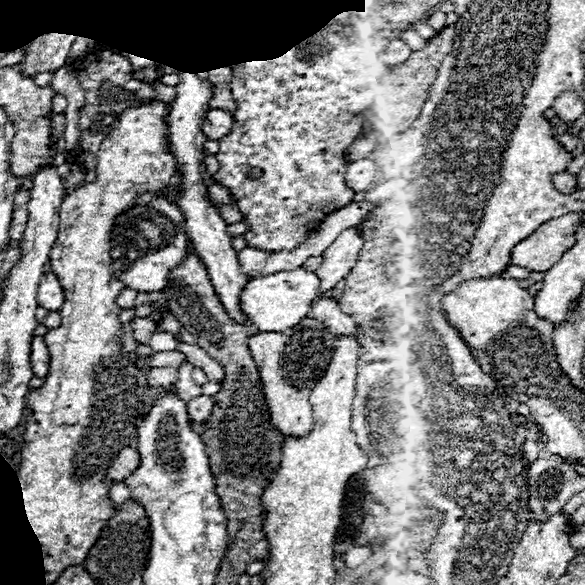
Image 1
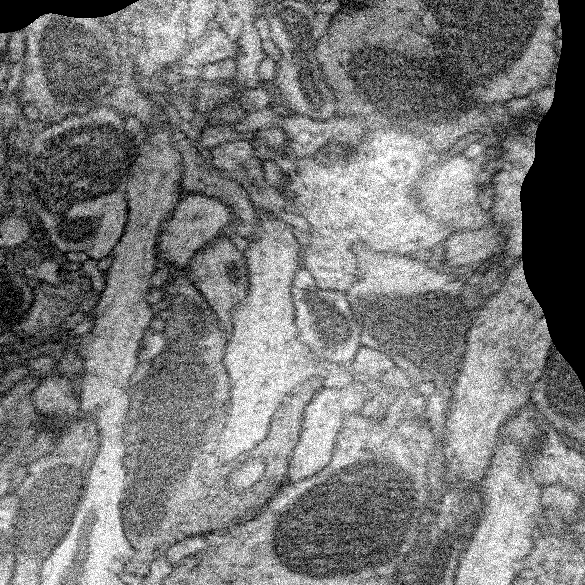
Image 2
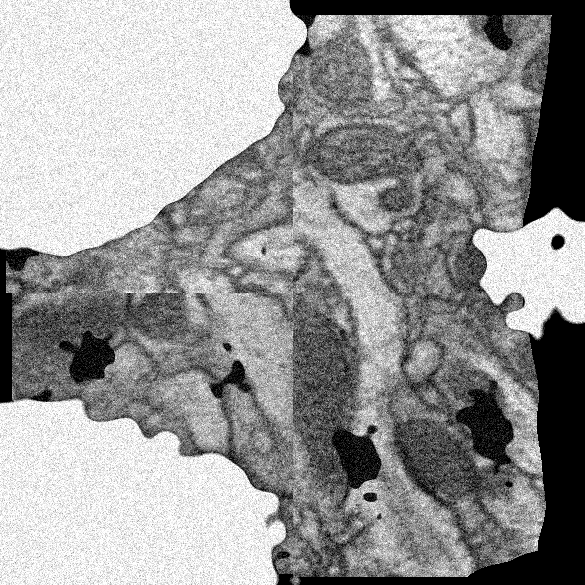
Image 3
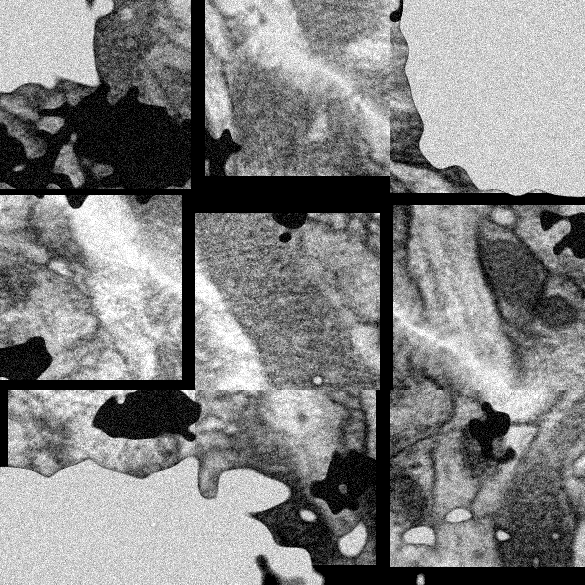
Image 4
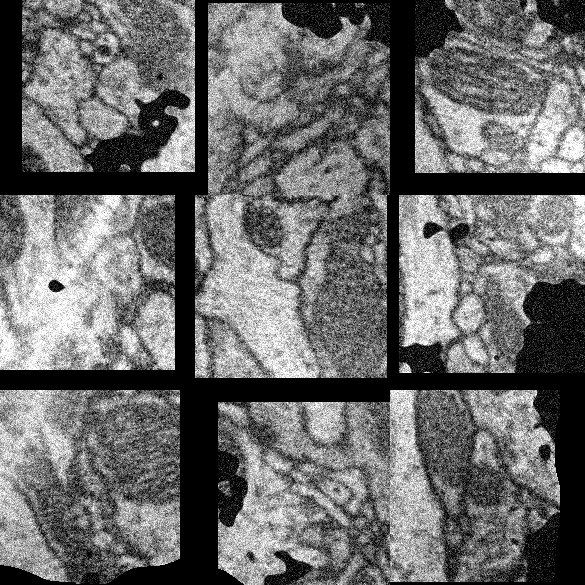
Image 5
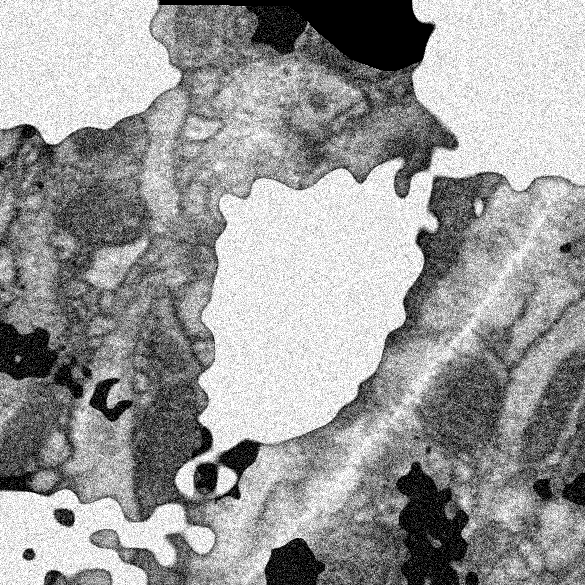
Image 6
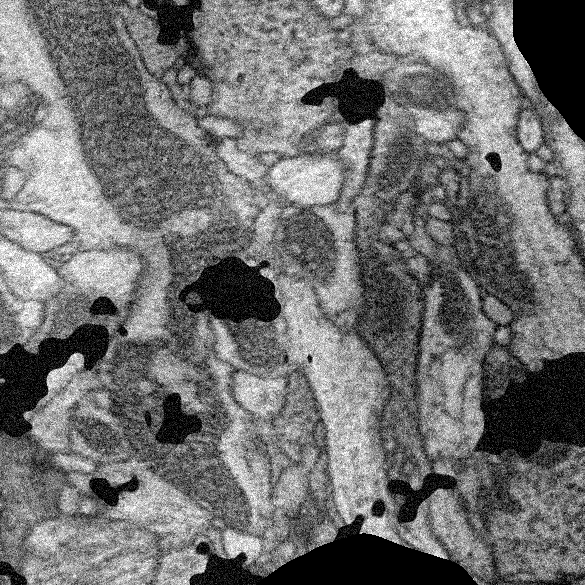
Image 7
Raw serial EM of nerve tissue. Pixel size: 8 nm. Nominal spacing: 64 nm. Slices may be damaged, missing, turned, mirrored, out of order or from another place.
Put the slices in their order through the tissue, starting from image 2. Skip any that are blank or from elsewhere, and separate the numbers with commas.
2, 3, 5, 6, 4, 1, 7

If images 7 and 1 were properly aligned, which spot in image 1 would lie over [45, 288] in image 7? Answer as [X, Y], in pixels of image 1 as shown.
[547, 319]

